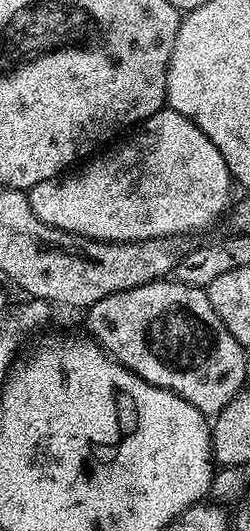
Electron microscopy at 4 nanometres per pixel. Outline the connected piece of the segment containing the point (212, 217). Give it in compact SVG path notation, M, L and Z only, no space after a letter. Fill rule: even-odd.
M164 109L143 120L135 133L128 143L121 144L116 151L104 150L84 162L71 173L76 175L54 175L49 181L41 181L30 187L27 200L33 213L37 213L45 225L106 243L145 241L170 235L191 237L194 231L209 230L222 215L224 218L228 214L233 203L233 180L225 165L225 157L221 157L217 145L213 145L213 141L209 141L209 137L205 137L193 121L181 117L181 113Z

